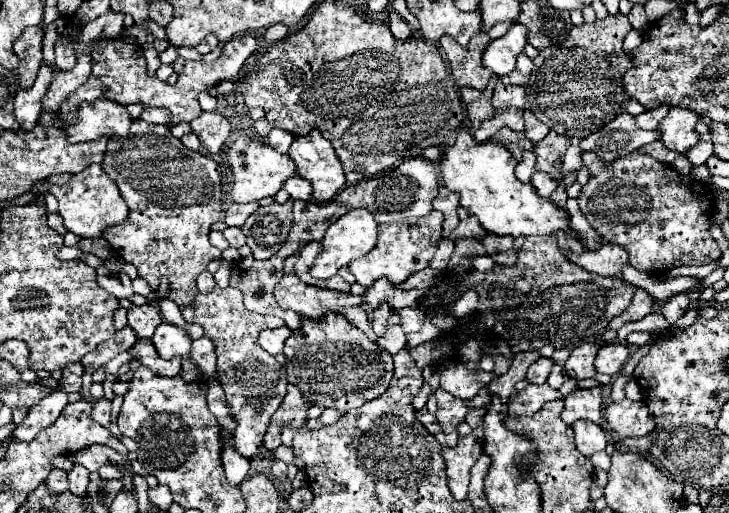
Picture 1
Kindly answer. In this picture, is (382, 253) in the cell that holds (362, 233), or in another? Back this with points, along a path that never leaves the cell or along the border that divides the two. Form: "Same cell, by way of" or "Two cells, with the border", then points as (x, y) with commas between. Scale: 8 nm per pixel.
Two cells, with the border (348, 266), (352, 261), (363, 257), (376, 247), (379, 226)

